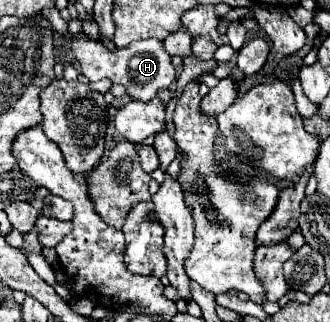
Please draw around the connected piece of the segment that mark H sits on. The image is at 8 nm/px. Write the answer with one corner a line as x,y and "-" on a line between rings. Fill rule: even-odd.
77,35
77,37
73,37
71,49
73,49
75,59
81,65
81,73
89,81
109,79
111,83
119,83
127,89
127,95
131,95
133,99
143,101
143,103
157,97
159,89
171,89
171,85
175,85
175,81
177,81
177,73
171,65
171,57
165,53
163,43
157,39
135,41
123,49
111,51
101,41
93,41
85,35

